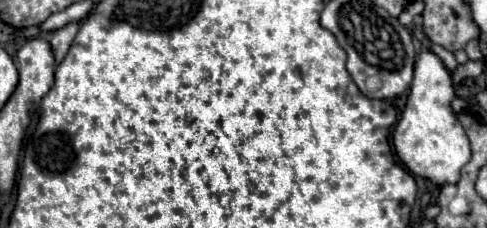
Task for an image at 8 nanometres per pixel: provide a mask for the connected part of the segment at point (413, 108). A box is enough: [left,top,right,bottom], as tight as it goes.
[393,50,471,186]

